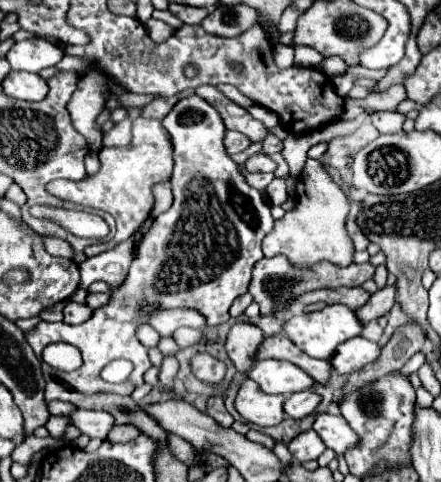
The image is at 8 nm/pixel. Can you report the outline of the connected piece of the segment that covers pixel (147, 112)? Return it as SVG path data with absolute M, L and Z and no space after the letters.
M187 89L174 95L174 97L158 97L158 99L154 99L152 103L148 103L148 105L142 109L142 117L150 117L150 119L164 119L166 113L170 113L170 109L176 105L178 99L194 93L194 89Z

